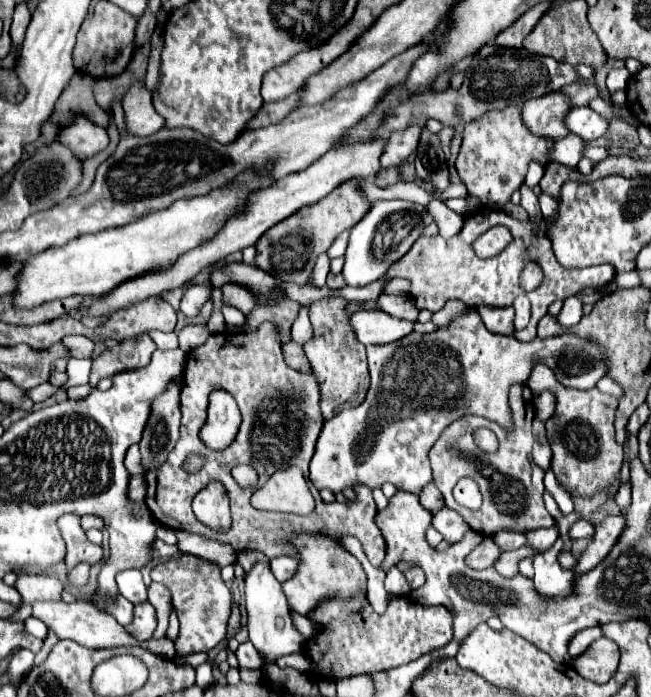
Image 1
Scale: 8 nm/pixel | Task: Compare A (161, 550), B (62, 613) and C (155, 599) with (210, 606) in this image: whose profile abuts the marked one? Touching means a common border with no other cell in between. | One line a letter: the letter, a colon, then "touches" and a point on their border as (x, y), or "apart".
A: touches (168, 558)
B: touches (174, 648)
C: touches (166, 588)

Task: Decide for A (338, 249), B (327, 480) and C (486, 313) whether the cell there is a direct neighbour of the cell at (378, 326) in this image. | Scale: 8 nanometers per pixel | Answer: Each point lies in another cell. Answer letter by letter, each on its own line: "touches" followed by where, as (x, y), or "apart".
A: apart
B: touches (389, 342)
C: apart

